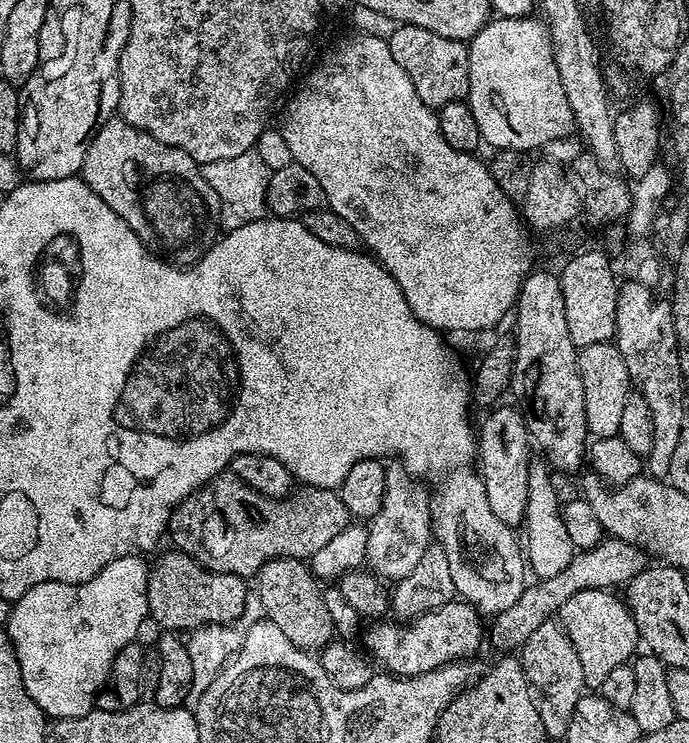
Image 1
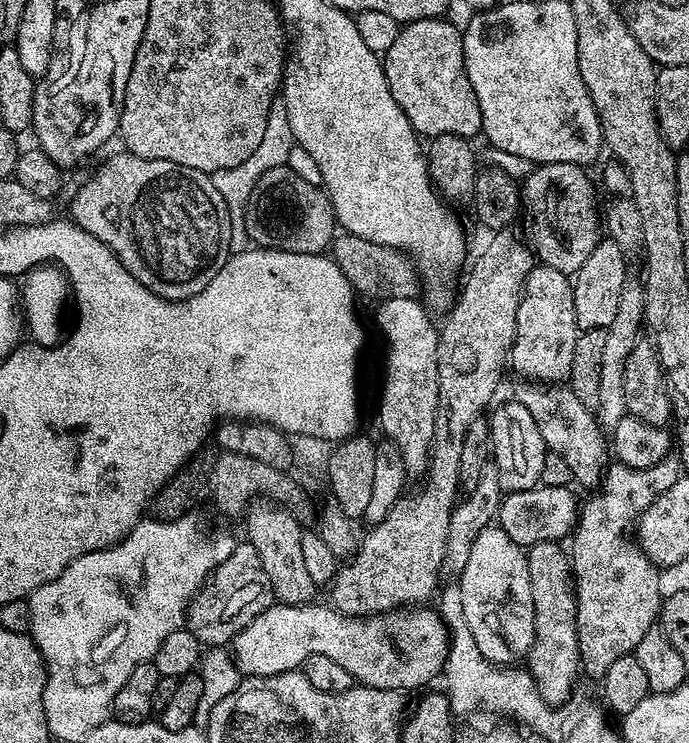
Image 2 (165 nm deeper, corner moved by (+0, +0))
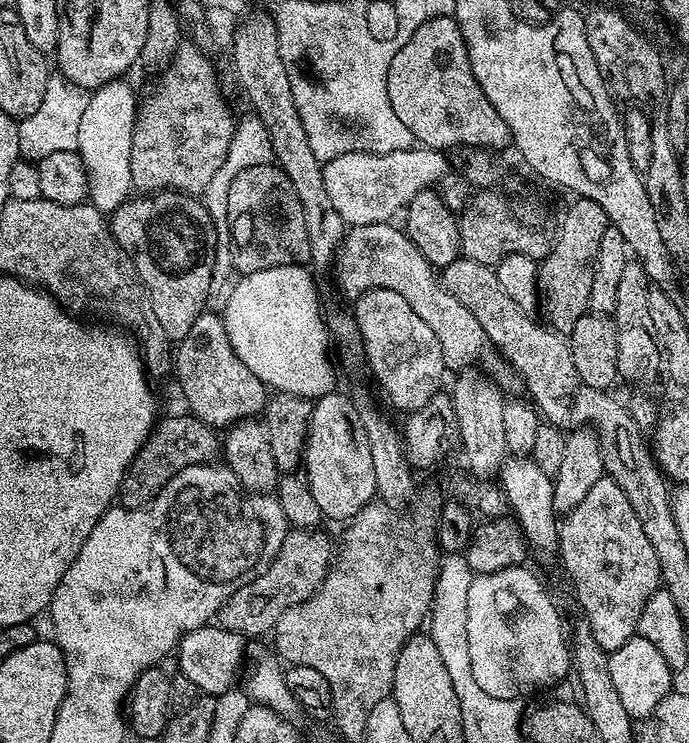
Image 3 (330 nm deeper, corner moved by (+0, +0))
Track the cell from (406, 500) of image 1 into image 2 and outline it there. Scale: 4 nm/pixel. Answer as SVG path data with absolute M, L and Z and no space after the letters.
M390 298L377 308L380 309L376 312L376 328L384 335L384 344L388 347L384 352L384 385L380 388L380 428L386 439L398 446L405 473L409 477L423 477L428 470L438 410L438 328L428 318L425 305L416 298Z

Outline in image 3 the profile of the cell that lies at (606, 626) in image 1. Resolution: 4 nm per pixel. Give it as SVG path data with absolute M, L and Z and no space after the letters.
M608 475L596 481L582 502L559 521L559 556L565 574L576 587L583 619L588 621L598 646L611 654L637 635L638 614L642 614L646 598L661 587L658 554L654 554L638 514L634 514L626 494L622 494L622 486Z

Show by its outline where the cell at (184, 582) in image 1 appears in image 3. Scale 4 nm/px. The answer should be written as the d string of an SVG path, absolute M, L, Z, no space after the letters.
M292 530L284 539L284 545L278 554L268 563L268 569L258 578L246 582L223 606L218 613L219 627L228 632L239 632L243 628L261 628L265 634L275 629L278 618L290 610L290 606L298 606L304 600L309 600L320 588L320 583L326 578L328 569L334 559L334 540L324 533L324 530Z

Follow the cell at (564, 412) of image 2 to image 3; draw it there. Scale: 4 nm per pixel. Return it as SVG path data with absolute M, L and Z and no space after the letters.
M389 222L347 229L334 261L336 280L340 283L341 290L359 294L372 288L389 288L402 294L402 298L410 302L414 314L418 314L418 318L422 318L422 322L426 322L426 326L434 330L434 338L438 338L438 346L442 350L445 369L471 369L477 360L480 363L479 371L491 379L501 392L519 393L522 388L520 377L496 351L490 338L486 338L486 330L478 326L478 318L474 318L474 314L470 314L470 310L466 310L466 306L462 306L462 302L454 298L454 294L447 292L443 283L438 282L437 273L422 250L418 250L418 246L410 242L403 227L396 225L395 228L394 225L395 223Z

